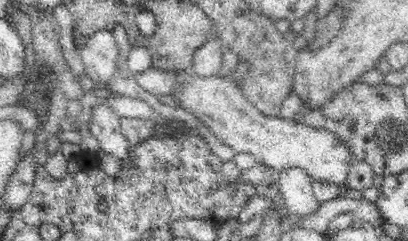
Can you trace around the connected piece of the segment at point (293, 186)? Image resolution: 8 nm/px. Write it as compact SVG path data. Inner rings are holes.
M288 168L280 171L277 186L280 196L283 196L280 207L290 218L312 216L322 206L314 195L312 178L301 168Z

